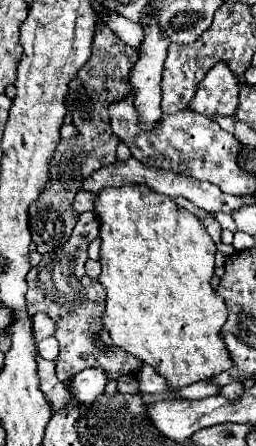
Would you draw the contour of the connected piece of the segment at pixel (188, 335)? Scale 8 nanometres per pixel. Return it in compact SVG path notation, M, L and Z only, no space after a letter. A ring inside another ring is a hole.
M109 186L97 194L93 212L101 224L99 262L103 272L99 282L107 292L103 326L113 344L137 356L145 364L151 364L167 378L169 390L229 370L233 362L229 362L229 352L219 336L221 326L227 322L227 308L209 284L213 276L213 254L217 248L203 222L169 196L157 194L145 186Z

